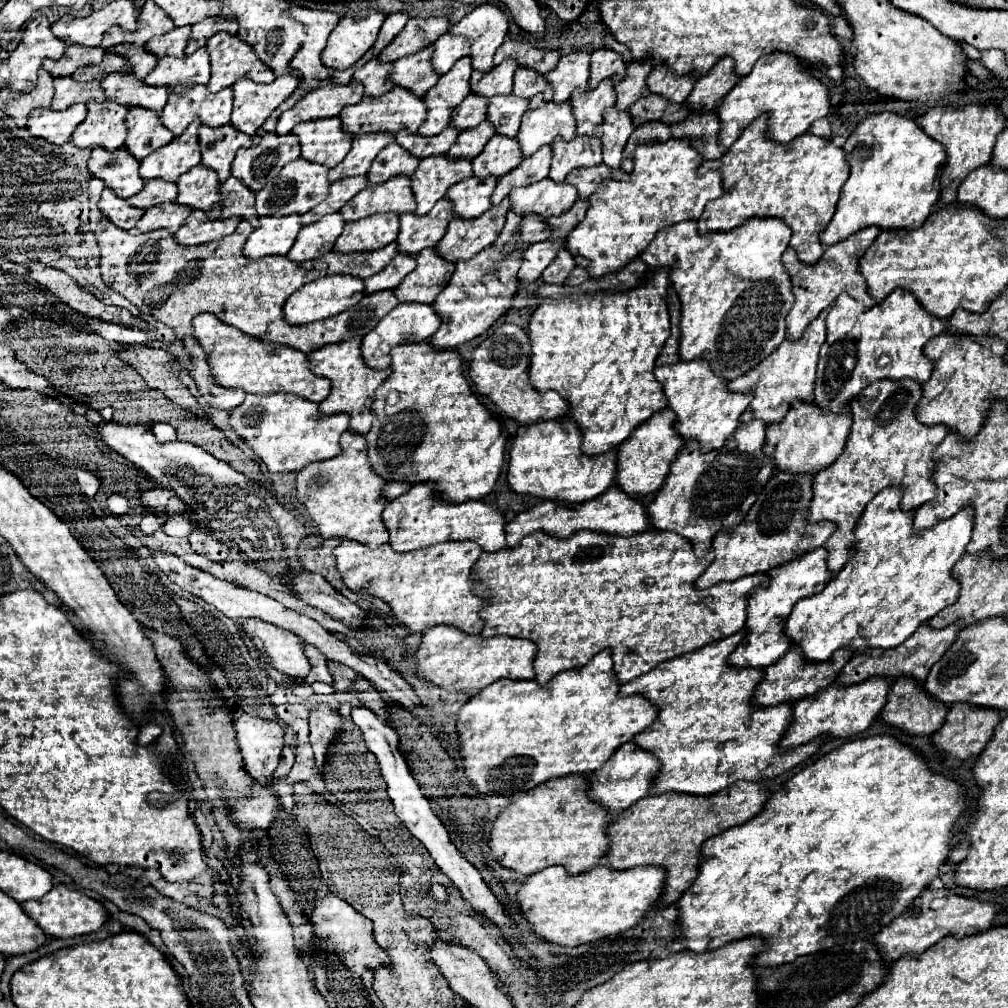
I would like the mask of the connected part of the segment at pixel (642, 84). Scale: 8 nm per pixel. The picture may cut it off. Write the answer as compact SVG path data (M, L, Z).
M648 60L644 62L632 62L626 68L626 78L614 86L616 92L616 108L618 110L628 110L640 96L648 96L648 86L646 78L652 70L652 64Z

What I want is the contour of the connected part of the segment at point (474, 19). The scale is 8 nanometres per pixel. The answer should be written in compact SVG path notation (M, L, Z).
M482 4L474 8L468 16L464 16L458 24L454 24L444 36L440 36L434 44L434 54L432 54L432 68L436 74L446 74L456 60L468 56L472 58L472 68L478 72L490 72L492 70L492 58L494 52L500 48L504 42L504 36L508 32L508 18L506 14L494 6L494 4Z

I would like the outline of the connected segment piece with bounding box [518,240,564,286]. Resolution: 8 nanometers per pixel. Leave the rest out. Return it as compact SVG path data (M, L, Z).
M544 240L544 242L532 244L530 248L526 248L522 254L522 266L518 270L520 286L528 286L528 284L536 282L562 246L564 246L564 240L554 240L554 242Z

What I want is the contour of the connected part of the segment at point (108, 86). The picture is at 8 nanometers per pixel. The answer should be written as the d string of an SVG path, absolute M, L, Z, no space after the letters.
M110 74L102 80L106 100L124 104L126 108L148 108L160 112L168 98L168 88L150 88L132 74Z

